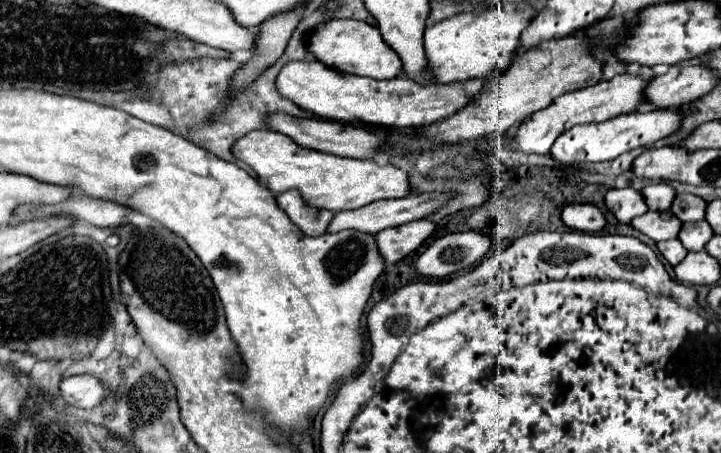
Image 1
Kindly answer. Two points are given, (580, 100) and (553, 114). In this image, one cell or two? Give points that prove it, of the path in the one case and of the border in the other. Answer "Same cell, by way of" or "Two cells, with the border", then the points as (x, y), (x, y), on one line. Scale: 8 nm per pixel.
Same cell, by way of (569, 112)

